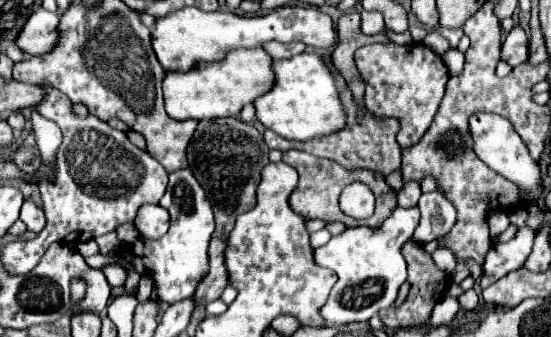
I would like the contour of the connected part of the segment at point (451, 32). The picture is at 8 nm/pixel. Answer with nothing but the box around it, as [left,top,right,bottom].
[432,25,464,47]

